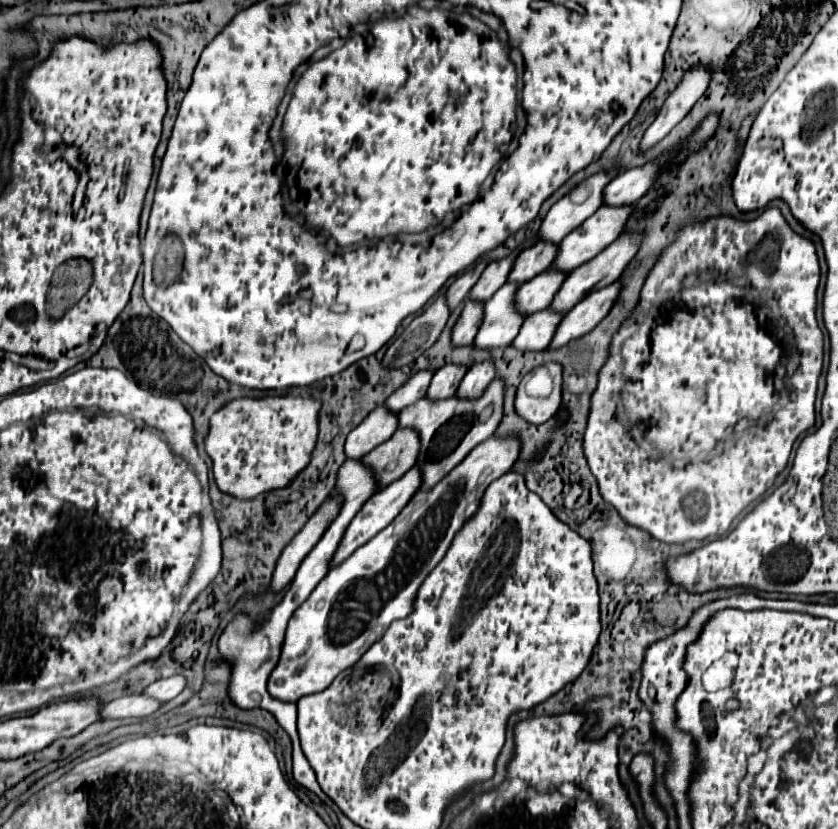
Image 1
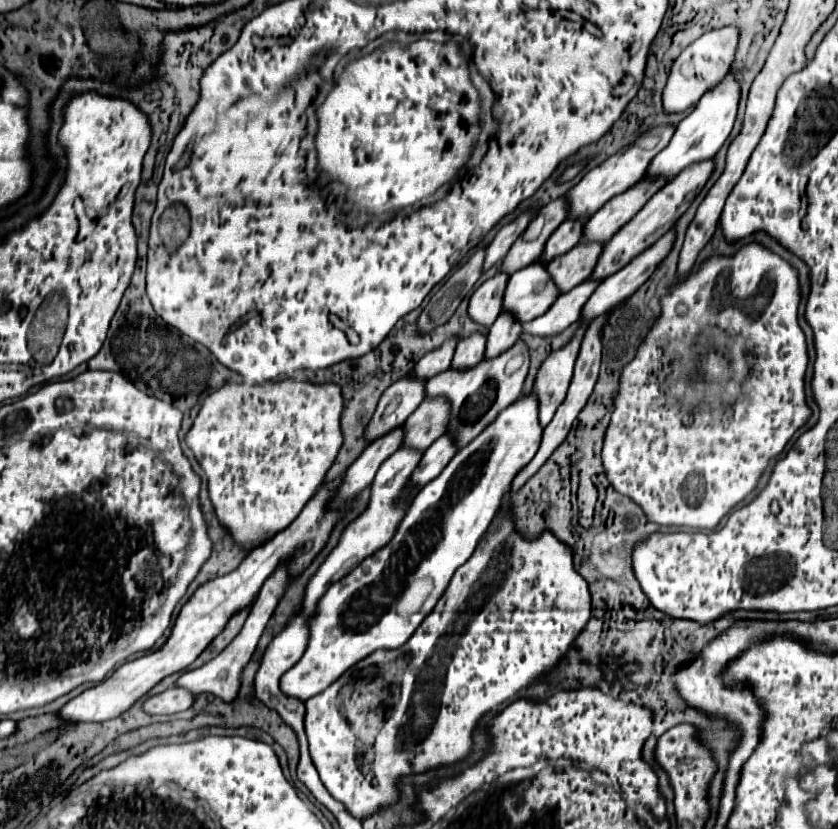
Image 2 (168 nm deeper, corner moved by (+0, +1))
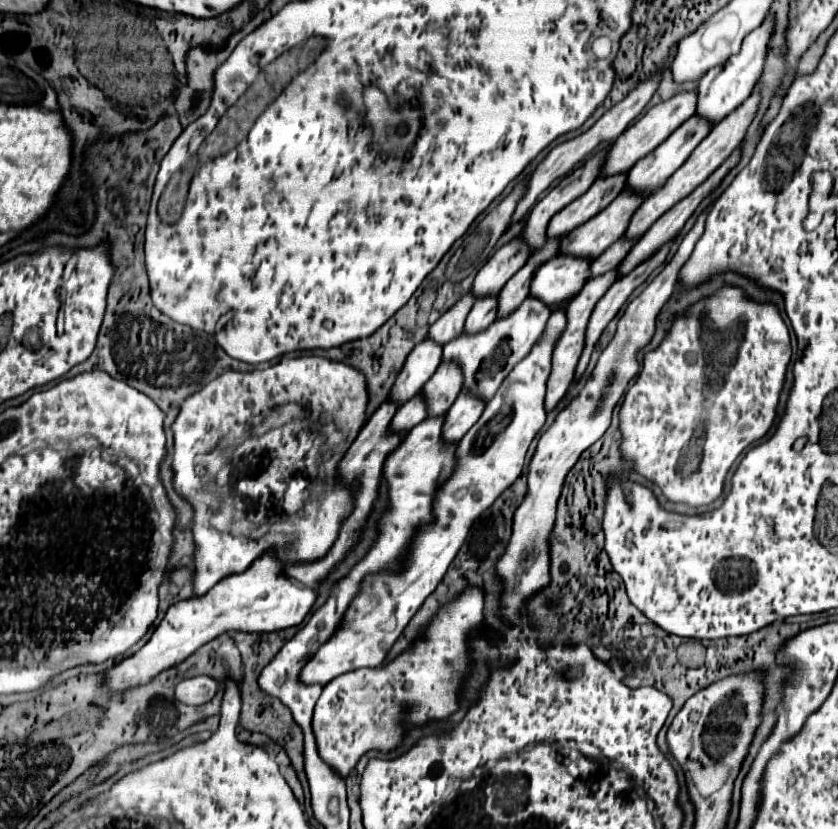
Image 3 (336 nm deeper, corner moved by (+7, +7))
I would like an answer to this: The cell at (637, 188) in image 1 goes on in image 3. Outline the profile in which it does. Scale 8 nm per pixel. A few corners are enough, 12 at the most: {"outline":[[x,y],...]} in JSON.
{"outline":[[772,21],[696,87],[712,127],[742,105],[762,73]]}

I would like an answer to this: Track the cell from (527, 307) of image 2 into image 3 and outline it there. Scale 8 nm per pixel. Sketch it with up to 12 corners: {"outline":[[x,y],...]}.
{"outline":[[570,255],[540,263],[530,297],[550,305],[578,295],[588,263]]}

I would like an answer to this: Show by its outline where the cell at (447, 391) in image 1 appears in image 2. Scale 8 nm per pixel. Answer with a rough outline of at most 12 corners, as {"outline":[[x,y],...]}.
{"outline":[[483,333],[461,339],[451,365],[477,365],[485,355]]}

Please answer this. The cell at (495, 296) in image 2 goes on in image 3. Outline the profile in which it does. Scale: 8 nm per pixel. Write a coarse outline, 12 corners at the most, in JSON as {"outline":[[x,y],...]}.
{"outline":[[520,239],[506,243],[478,271],[476,299],[500,293],[526,265],[530,249]]}

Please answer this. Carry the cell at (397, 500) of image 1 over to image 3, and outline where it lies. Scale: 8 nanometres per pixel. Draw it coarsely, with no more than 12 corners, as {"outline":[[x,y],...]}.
{"outline":[[460,391],[444,417],[444,443],[460,441],[484,403]]}

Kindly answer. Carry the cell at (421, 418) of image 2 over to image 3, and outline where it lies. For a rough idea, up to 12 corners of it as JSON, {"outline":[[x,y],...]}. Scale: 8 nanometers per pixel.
{"outline":[[454,363],[422,387],[428,417],[442,417],[462,389]]}

